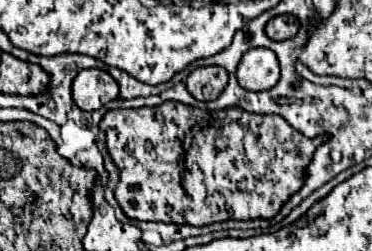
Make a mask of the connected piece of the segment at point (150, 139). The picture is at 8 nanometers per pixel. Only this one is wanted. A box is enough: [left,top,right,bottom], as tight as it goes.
[99,102,329,226]

